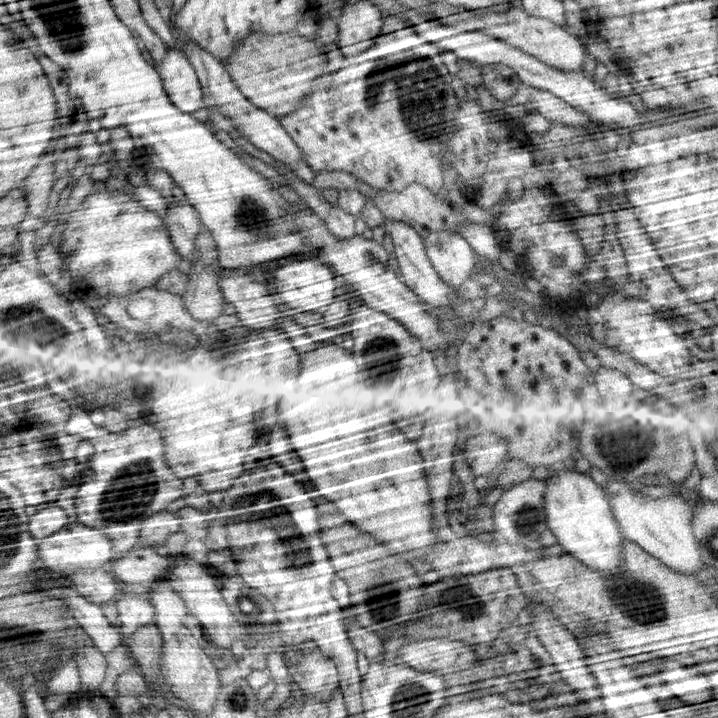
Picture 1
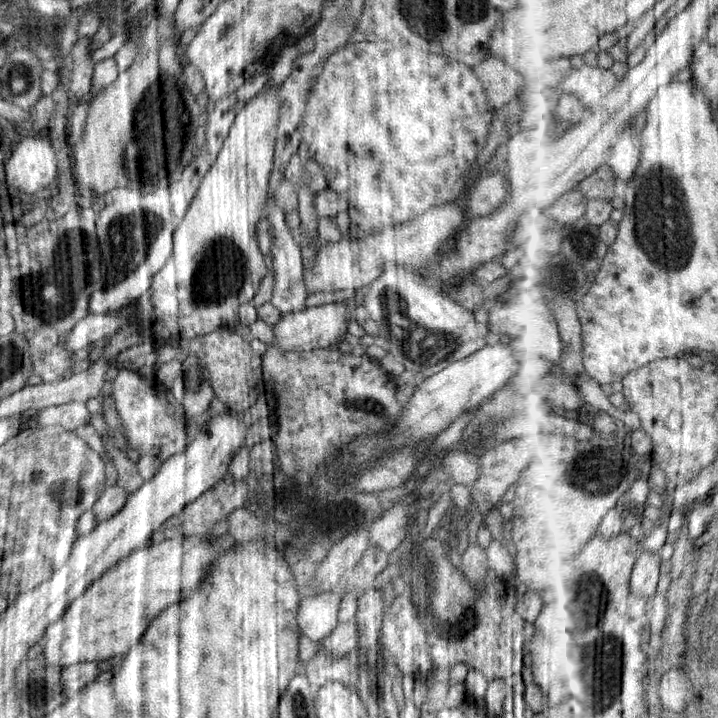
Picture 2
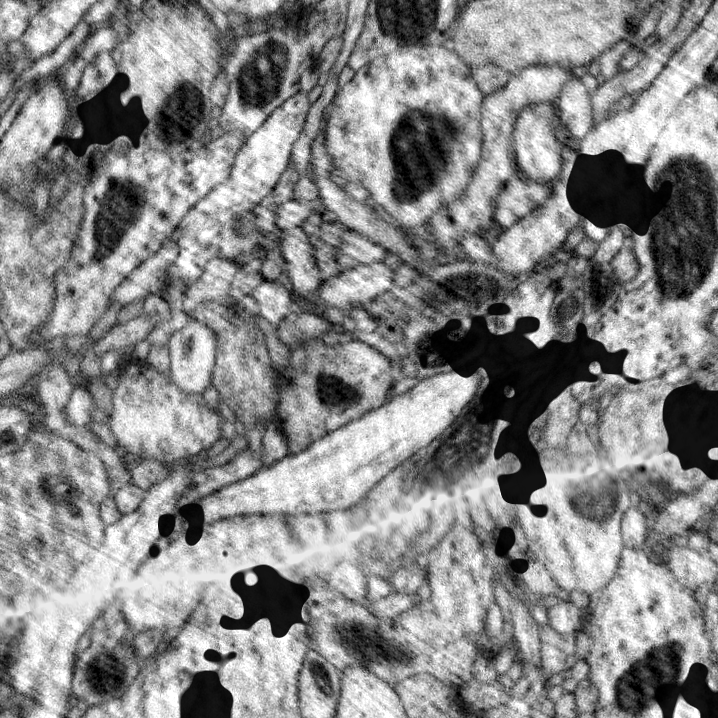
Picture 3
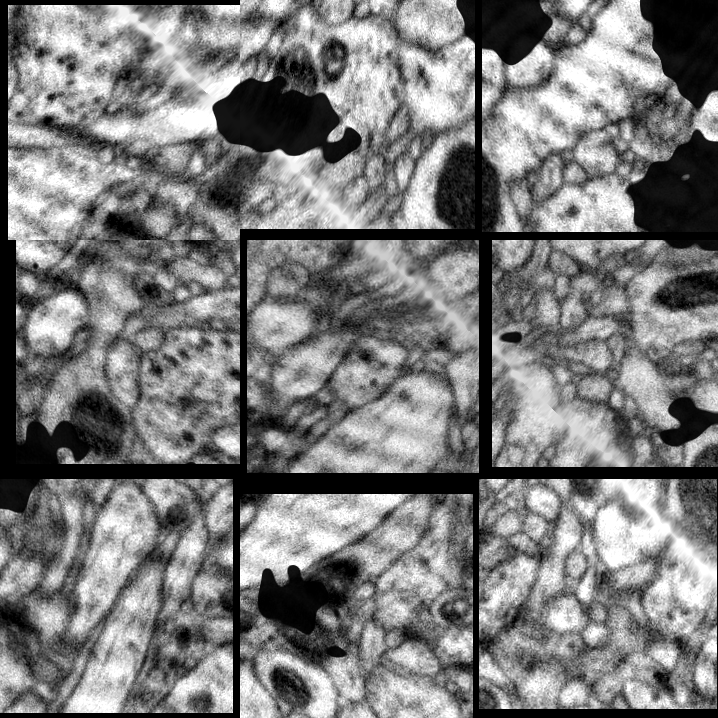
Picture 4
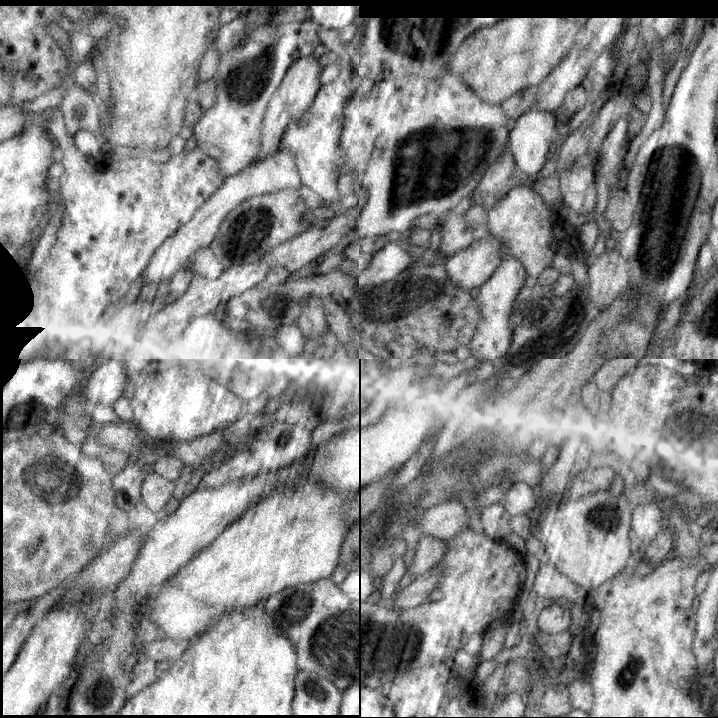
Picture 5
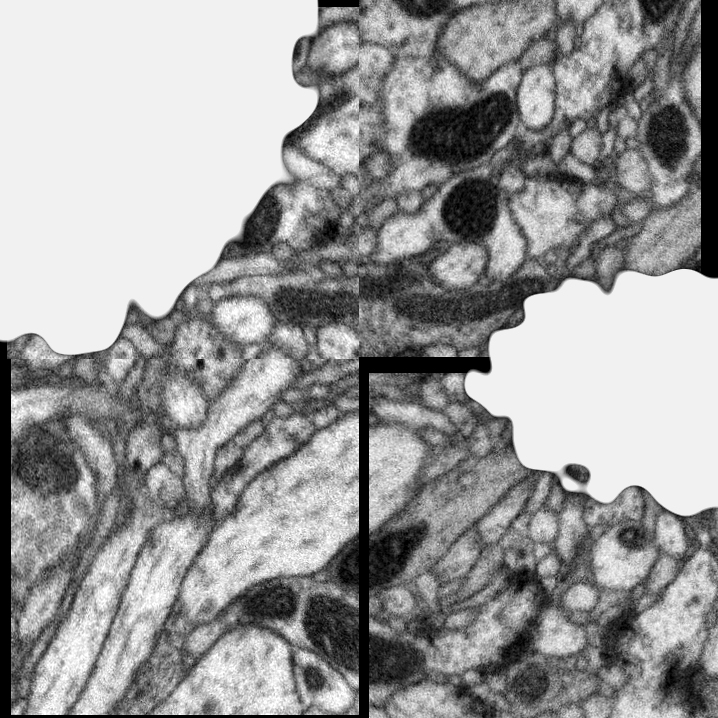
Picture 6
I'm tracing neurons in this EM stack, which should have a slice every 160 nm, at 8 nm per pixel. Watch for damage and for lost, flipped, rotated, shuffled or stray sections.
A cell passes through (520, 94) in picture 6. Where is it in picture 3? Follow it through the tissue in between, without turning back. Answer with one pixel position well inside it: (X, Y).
(539, 145)

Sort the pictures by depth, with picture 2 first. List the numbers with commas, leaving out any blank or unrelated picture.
2, 3, 5, 6, 4, 1

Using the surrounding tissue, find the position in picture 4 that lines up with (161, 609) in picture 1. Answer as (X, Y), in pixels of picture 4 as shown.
(552, 611)

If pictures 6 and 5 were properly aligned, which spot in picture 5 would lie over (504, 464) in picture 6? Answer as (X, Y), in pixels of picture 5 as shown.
(486, 437)

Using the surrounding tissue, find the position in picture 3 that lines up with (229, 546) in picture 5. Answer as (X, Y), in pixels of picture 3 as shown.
(218, 546)

